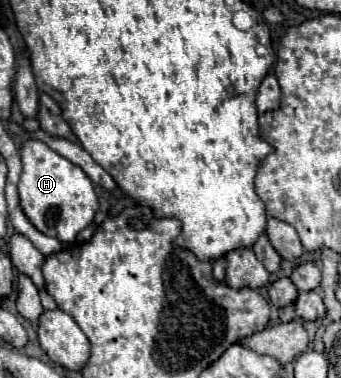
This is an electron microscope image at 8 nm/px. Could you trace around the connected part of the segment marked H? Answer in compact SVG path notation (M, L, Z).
M27 139L21 145L23 173L19 181L21 209L29 221L45 235L57 237L59 241L73 241L81 229L85 229L99 207L91 179L77 169L71 161L49 149L43 141Z

